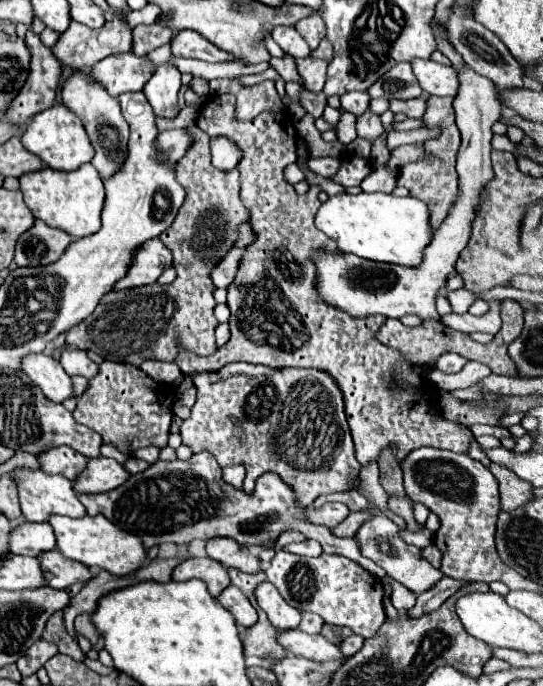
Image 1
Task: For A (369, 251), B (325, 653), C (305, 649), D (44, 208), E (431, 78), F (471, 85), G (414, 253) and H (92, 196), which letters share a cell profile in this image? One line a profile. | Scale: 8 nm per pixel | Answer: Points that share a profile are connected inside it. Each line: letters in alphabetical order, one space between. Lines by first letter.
A G
B C
D H
E
F

